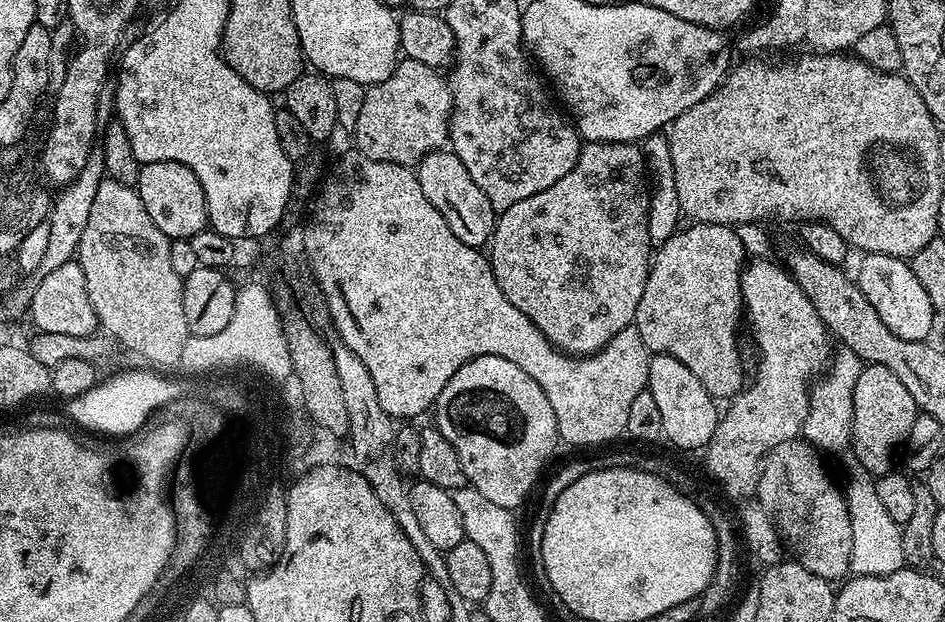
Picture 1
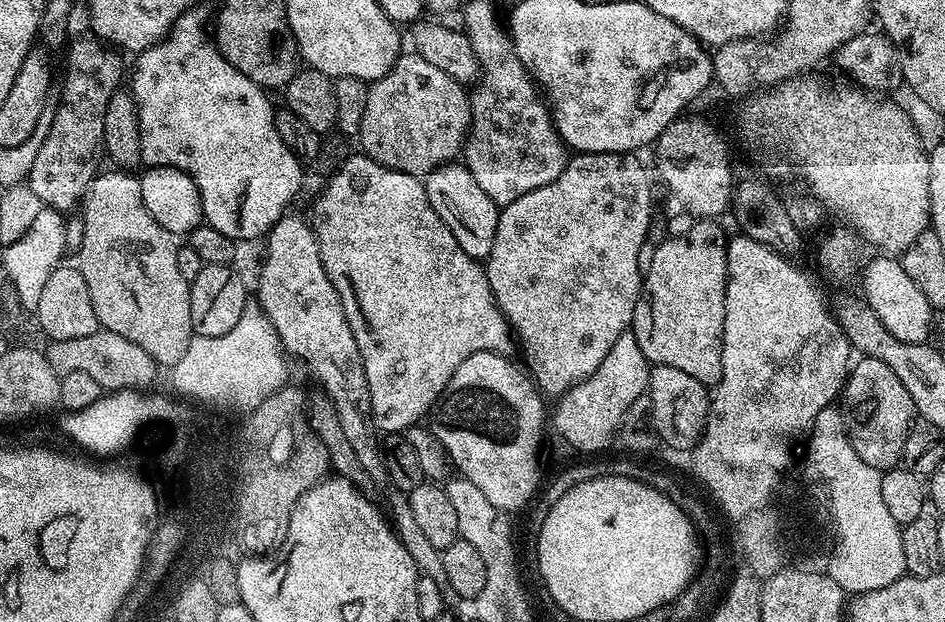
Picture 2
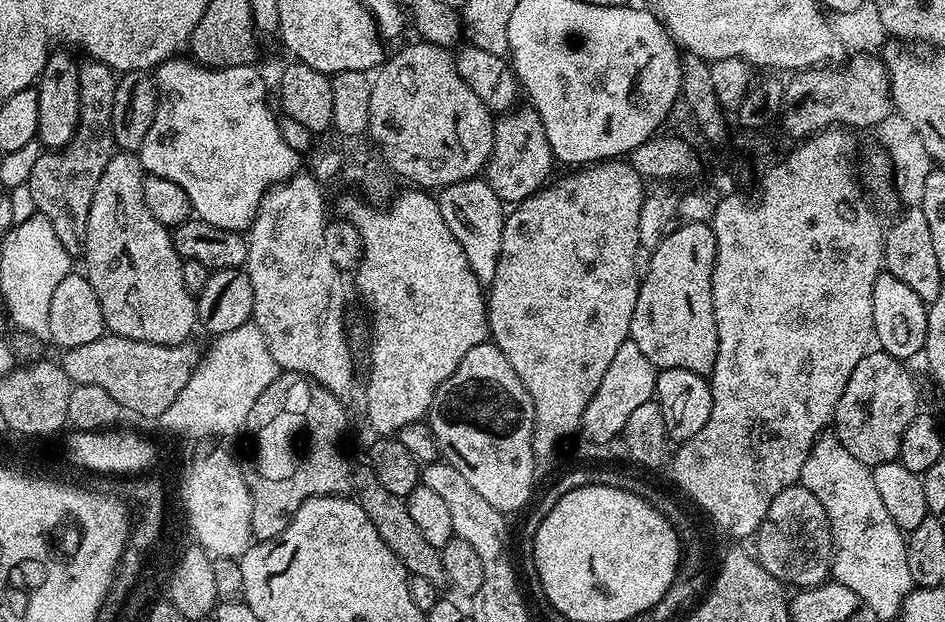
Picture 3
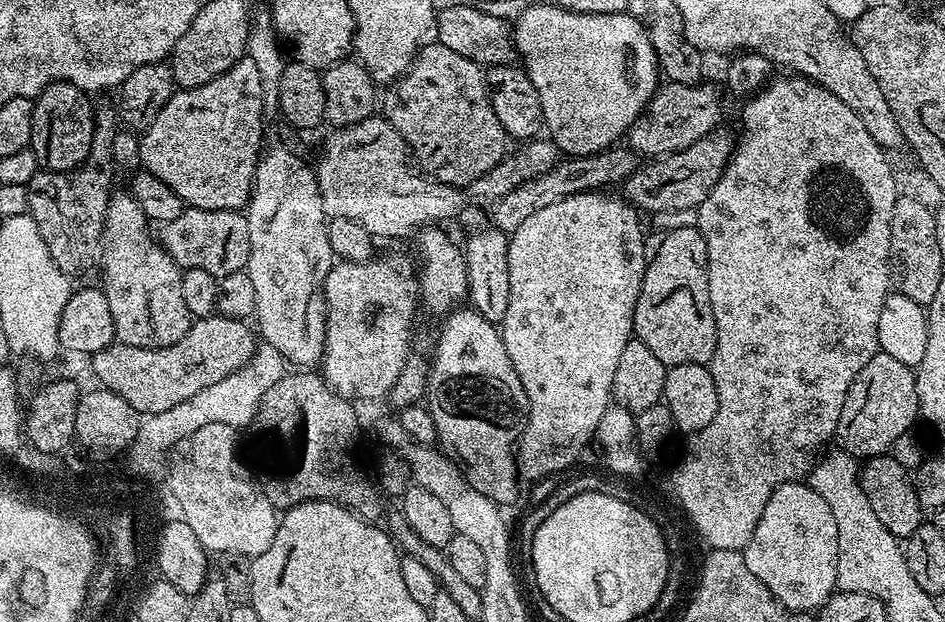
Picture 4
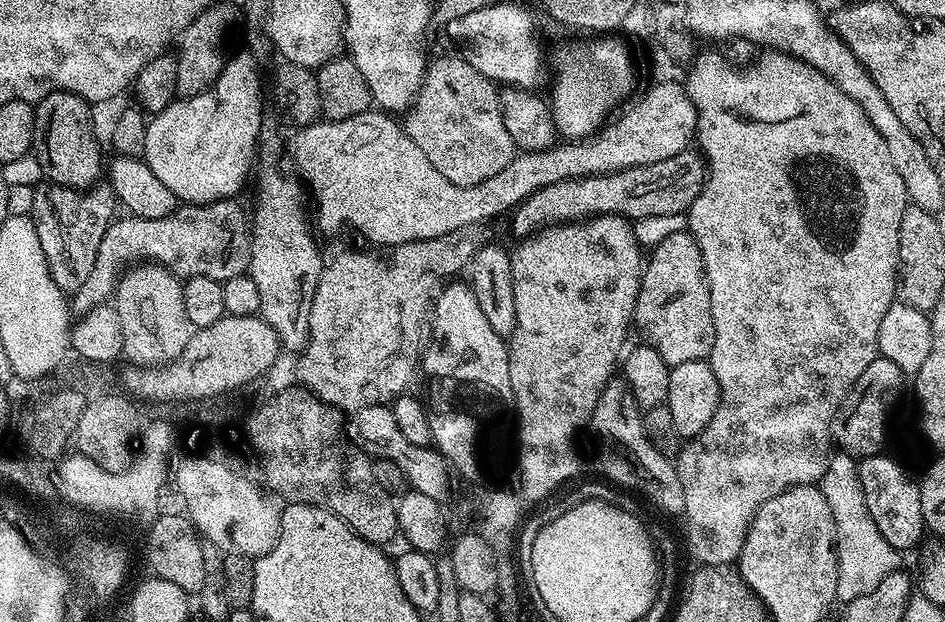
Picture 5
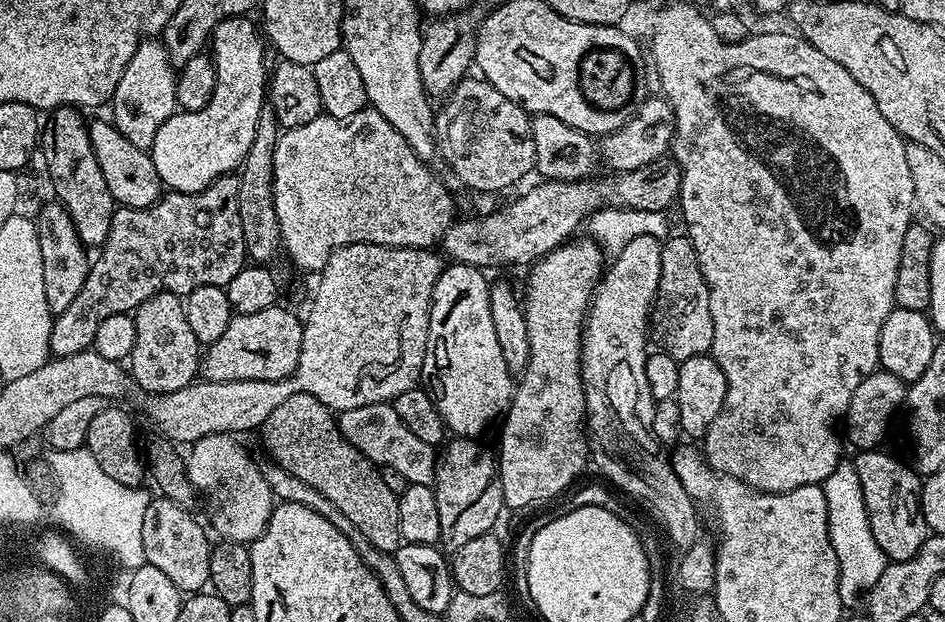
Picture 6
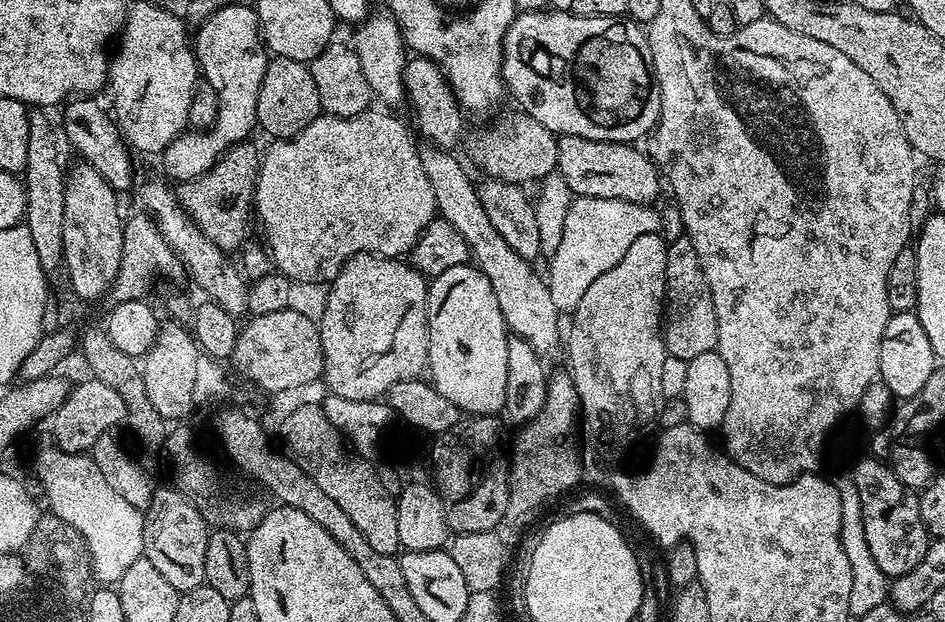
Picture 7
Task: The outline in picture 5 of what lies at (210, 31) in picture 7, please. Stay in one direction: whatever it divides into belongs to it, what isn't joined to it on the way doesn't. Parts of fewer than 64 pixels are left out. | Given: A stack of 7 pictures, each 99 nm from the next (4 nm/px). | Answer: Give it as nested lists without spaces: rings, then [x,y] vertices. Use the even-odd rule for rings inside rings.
[[[247,50],[224,61],[222,74],[208,91],[177,98],[148,120],[143,160],[154,175],[184,204],[230,200],[248,180],[252,159],[258,156],[260,123],[266,109],[260,97],[261,65]]]

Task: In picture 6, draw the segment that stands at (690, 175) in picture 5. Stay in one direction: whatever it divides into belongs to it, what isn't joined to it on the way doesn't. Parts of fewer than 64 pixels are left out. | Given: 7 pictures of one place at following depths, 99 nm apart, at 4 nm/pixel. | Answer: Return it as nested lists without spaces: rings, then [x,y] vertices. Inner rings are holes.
[[[661,158],[654,163],[648,163],[638,170],[622,173],[607,174],[598,179],[598,176],[586,180],[542,180],[540,184],[526,191],[505,209],[498,209],[480,219],[463,218],[453,221],[447,228],[446,234],[440,243],[443,255],[455,263],[466,264],[472,267],[489,270],[494,266],[524,265],[535,263],[546,253],[552,252],[558,245],[563,244],[572,235],[576,228],[593,213],[603,208],[626,208],[638,210],[665,211],[679,199],[681,188],[680,165],[672,158]]]

